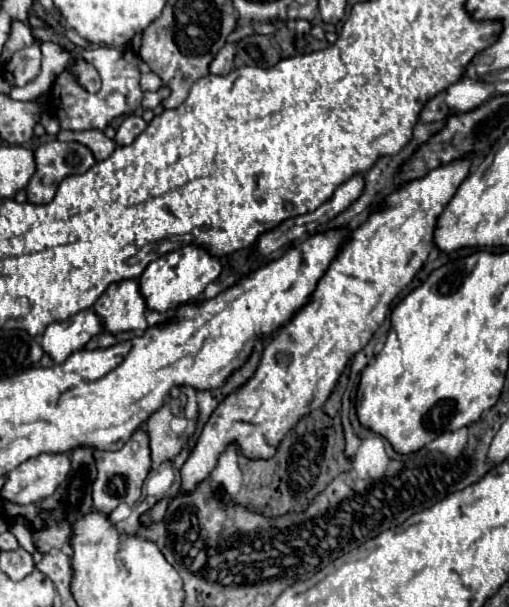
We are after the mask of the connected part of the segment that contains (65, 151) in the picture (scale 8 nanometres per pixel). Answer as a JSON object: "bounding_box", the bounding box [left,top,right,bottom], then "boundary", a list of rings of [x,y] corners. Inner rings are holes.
{"bounding_box":[26,141,96,205],"boundary":[[[50,141],[40,145],[34,151],[34,159],[36,159],[36,173],[30,179],[26,193],[28,193],[28,203],[32,205],[46,205],[54,199],[58,185],[62,183],[62,179],[70,177],[70,175],[82,175],[86,173],[90,167],[96,165],[96,159],[92,155],[92,151],[86,145],[80,145],[76,141],[70,143],[62,143],[62,141]]]}

